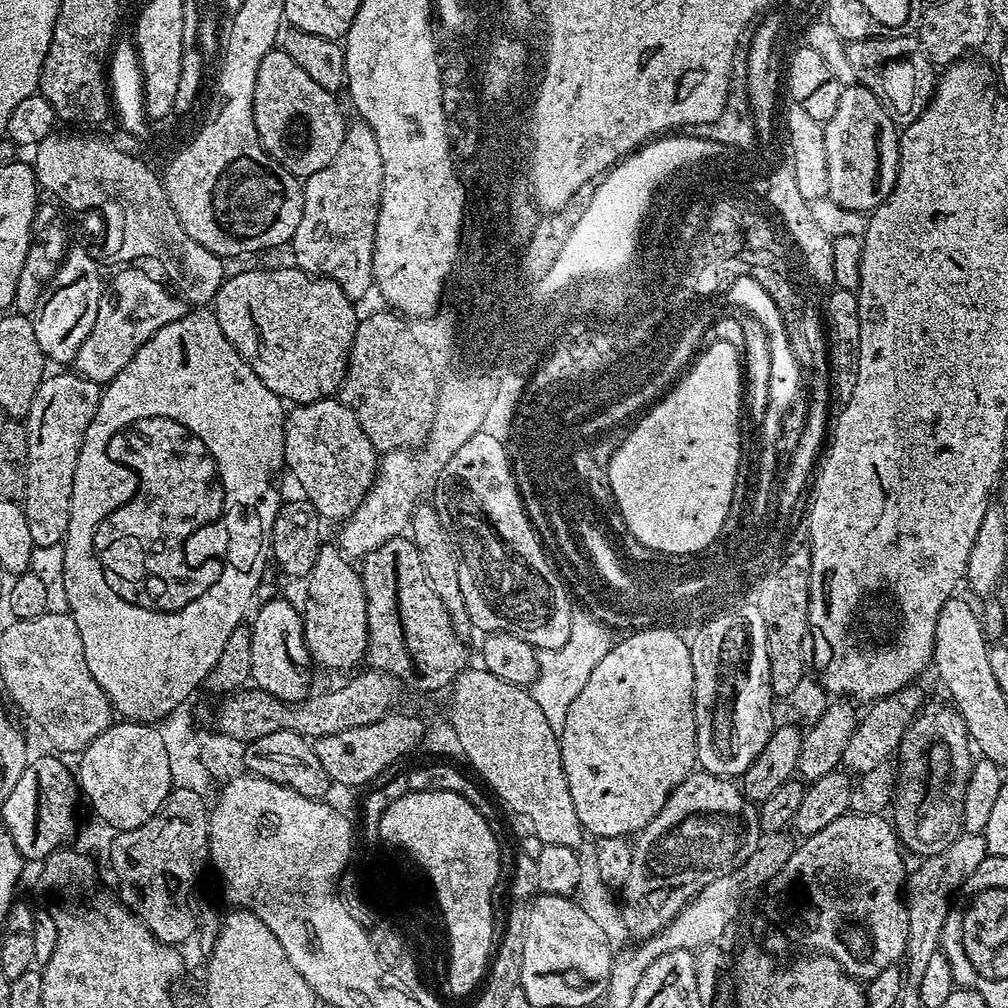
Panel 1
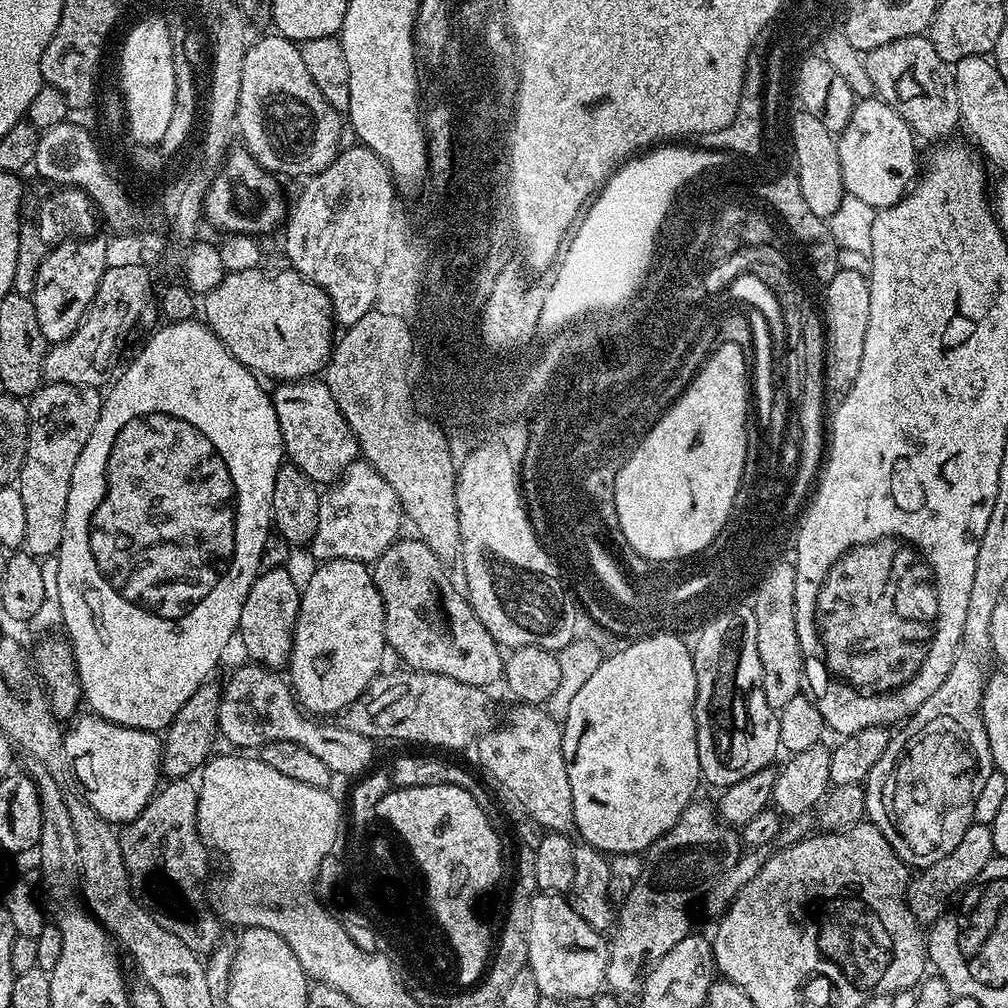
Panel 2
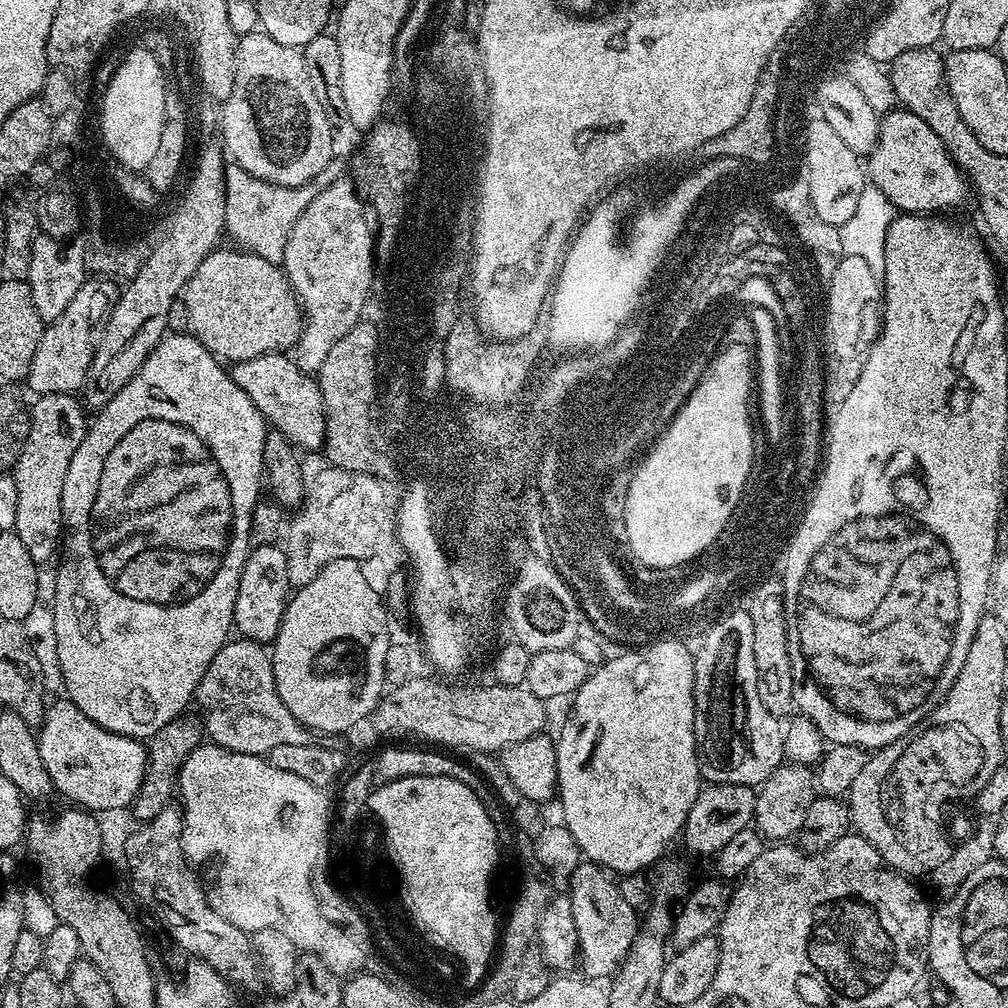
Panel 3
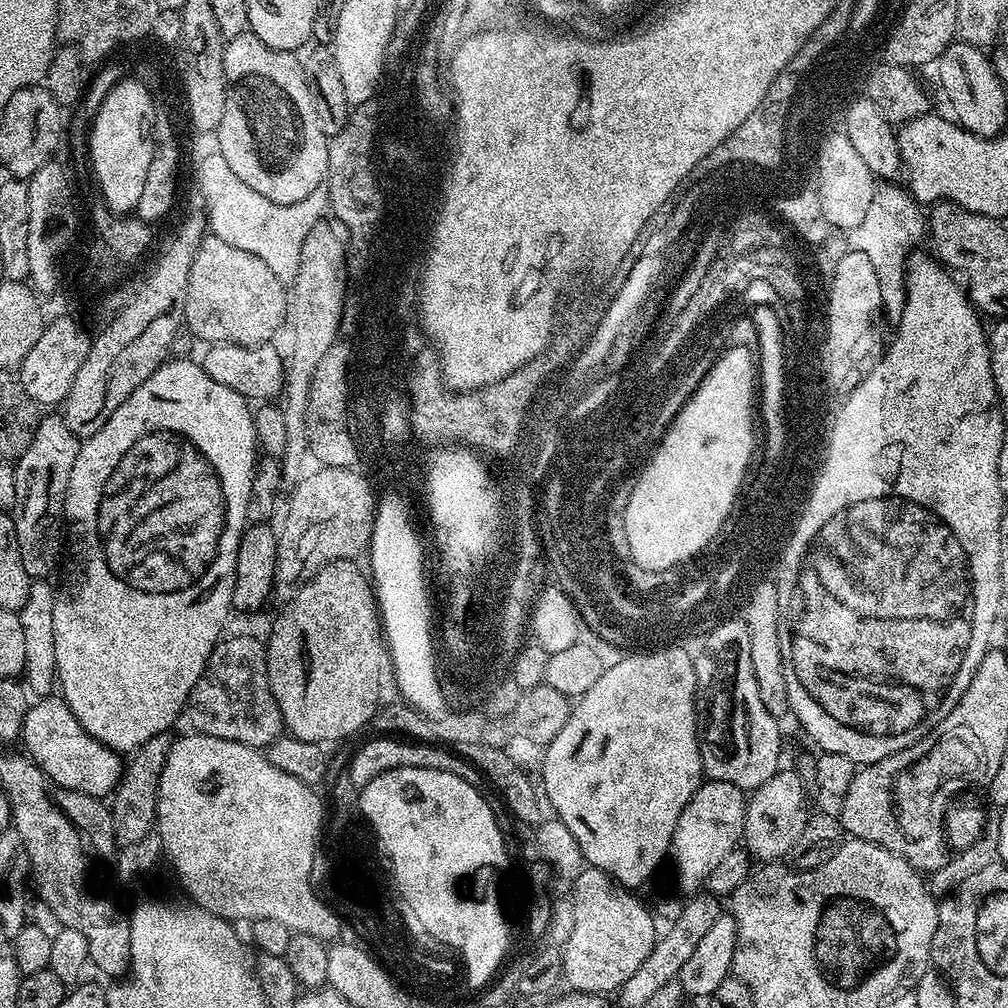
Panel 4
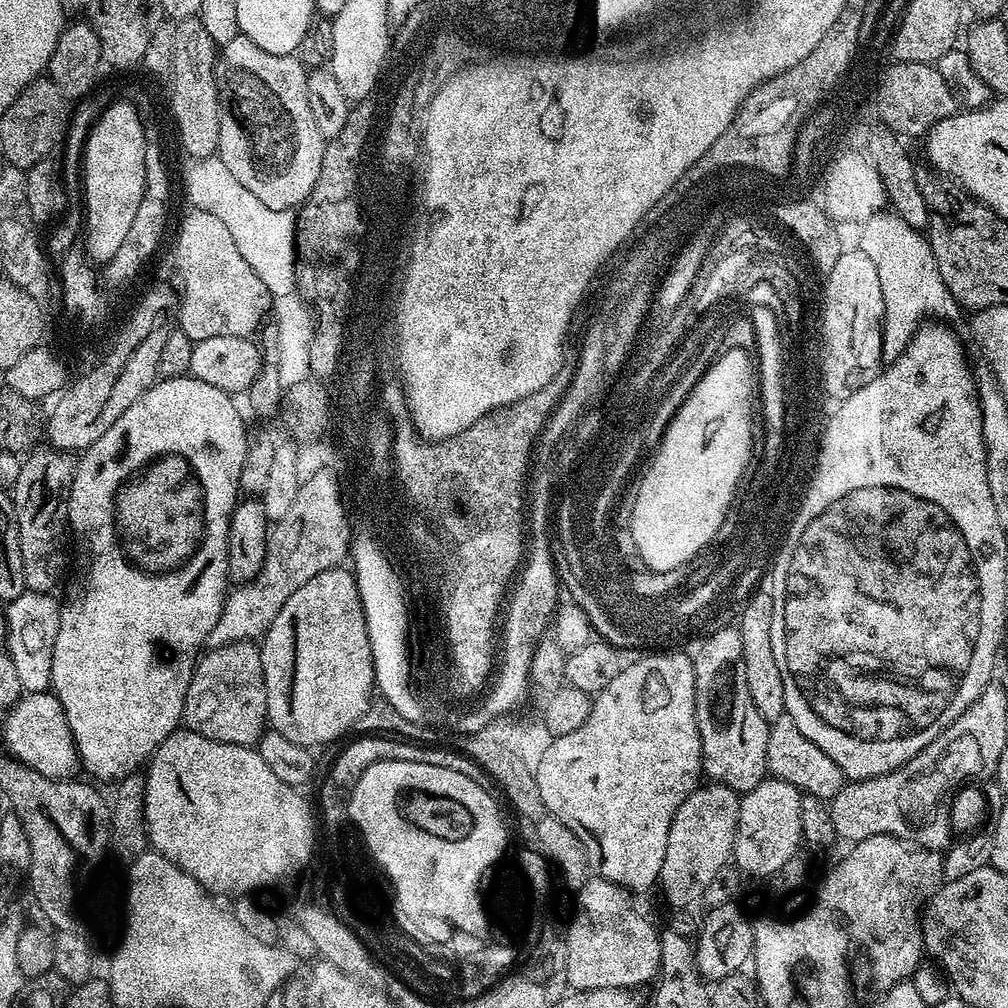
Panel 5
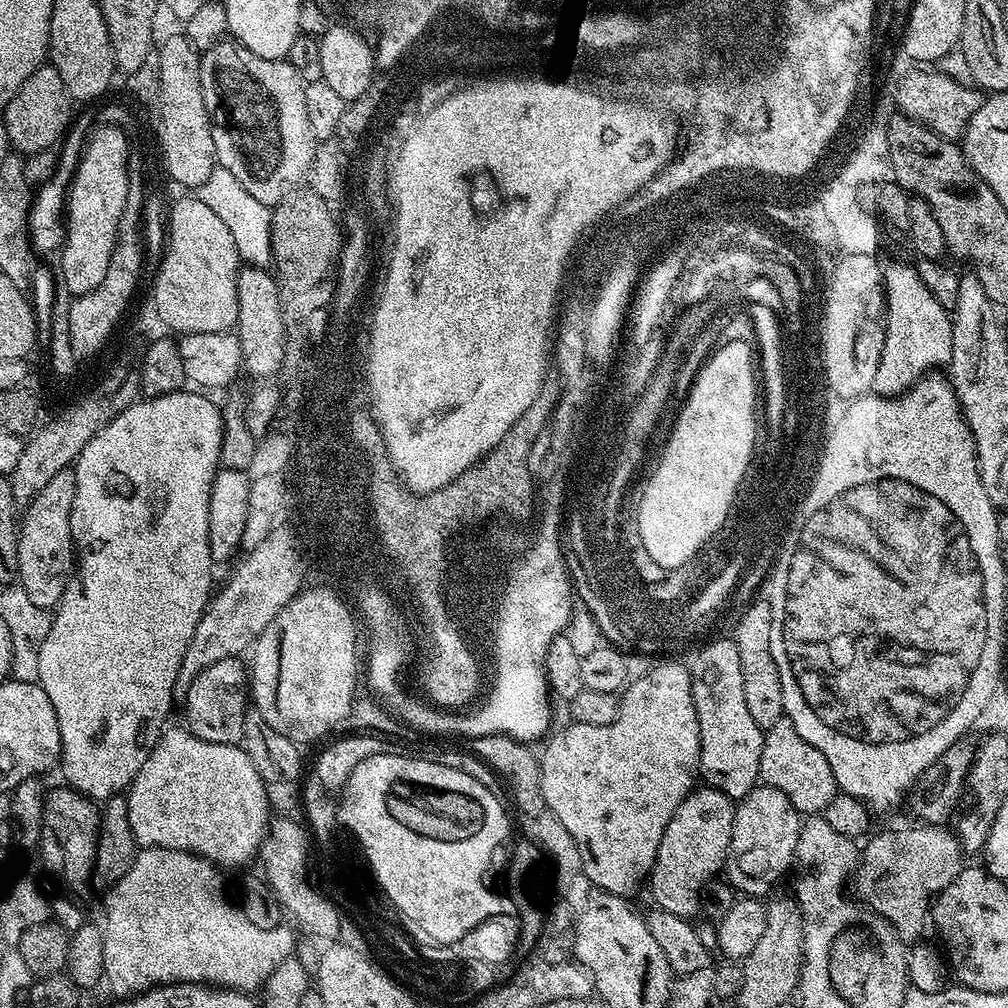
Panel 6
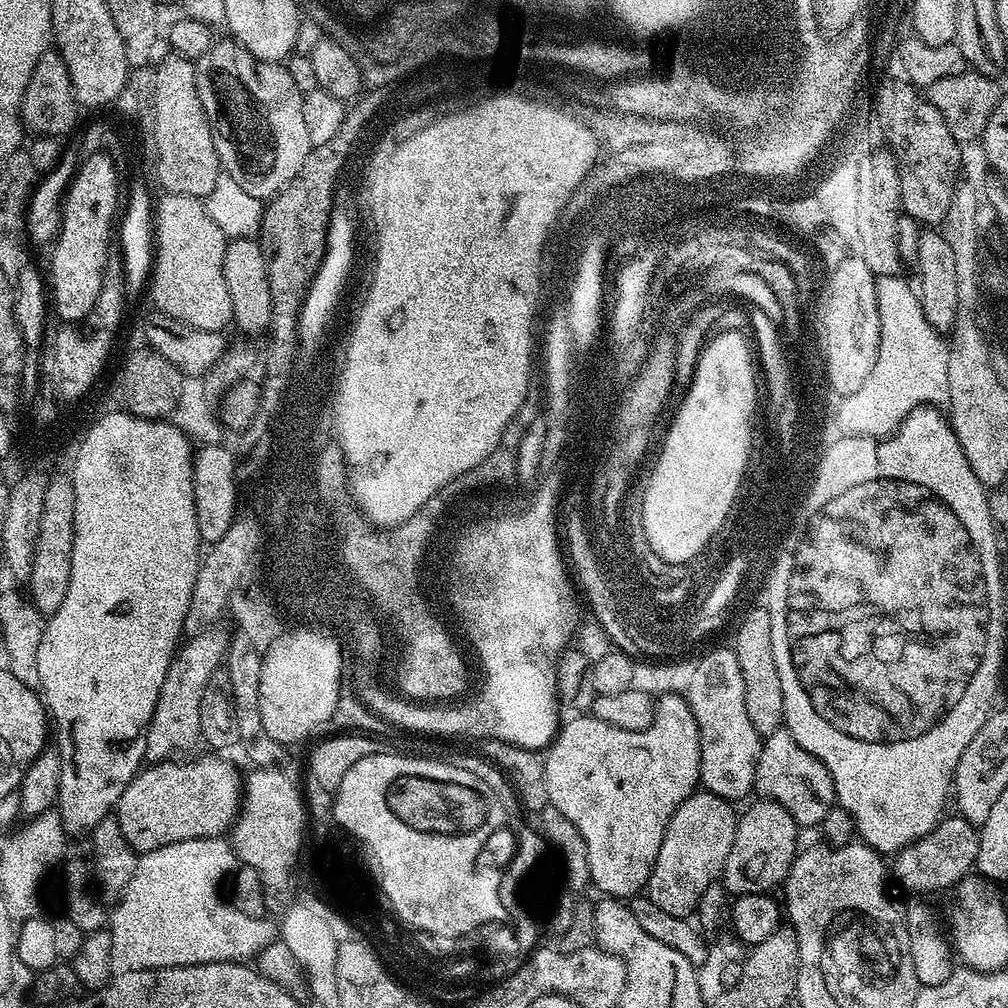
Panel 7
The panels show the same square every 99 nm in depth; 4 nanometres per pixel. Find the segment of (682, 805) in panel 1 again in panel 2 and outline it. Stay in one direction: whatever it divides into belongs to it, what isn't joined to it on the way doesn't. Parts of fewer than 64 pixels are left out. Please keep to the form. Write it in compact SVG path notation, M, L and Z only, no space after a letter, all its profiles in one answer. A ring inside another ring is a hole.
M693 802L686 806L686 810L682 810L682 814L670 826L670 830L666 830L666 834L662 834L662 838L654 841L647 852L643 853L644 869L632 887L627 889L625 896L628 897L624 900L624 909L621 912L619 909L618 923L610 936L608 965L604 979L609 993L620 998L635 997L639 993L644 986L644 975L648 969L657 964L663 956L670 954L670 950L674 950L674 946L678 946L682 938L689 936L688 907L696 899L697 903L702 894L707 893L711 888L713 882L727 868L734 866L734 862L738 862L741 851L742 840L737 829L725 824L713 805L711 808L708 804Z

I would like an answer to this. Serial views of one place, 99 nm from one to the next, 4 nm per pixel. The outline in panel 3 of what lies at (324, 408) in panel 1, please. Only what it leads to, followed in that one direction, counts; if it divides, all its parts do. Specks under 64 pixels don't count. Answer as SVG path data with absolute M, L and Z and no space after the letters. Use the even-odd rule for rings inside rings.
M271 352L253 360L237 360L231 365L230 371L234 382L246 390L250 402L258 406L265 421L275 431L286 434L288 441L301 449L323 449L326 422L320 385L309 373L300 371L291 355Z

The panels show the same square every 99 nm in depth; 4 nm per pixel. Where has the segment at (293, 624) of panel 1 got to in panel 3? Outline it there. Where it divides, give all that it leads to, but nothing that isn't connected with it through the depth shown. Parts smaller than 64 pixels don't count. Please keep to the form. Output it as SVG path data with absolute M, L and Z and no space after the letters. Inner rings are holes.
M280 544L255 545L248 553L242 578L238 582L238 598L234 602L232 619L235 631L245 640L271 645L278 634L278 626L292 591L293 586L288 580L288 559L283 547Z

